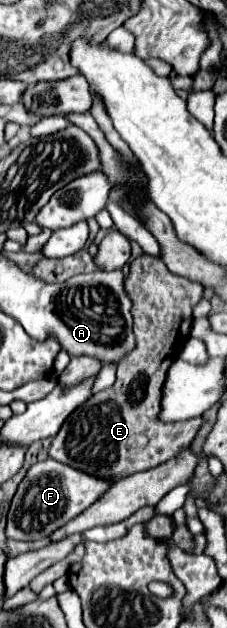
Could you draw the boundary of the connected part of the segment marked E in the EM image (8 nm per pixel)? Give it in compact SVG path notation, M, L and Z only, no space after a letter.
M142 253L130 263L130 275L126 279L126 293L132 299L136 347L132 353L124 357L124 361L120 361L118 371L116 371L116 383L110 389L104 389L92 395L88 401L84 401L84 405L76 407L68 415L62 429L52 439L52 445L50 445L52 459L72 465L74 469L80 469L84 473L98 475L98 477L126 477L136 471L152 469L172 459L184 445L190 445L194 441L198 427L206 421L203 416L167 424L158 421L156 415L160 411L162 383L166 379L166 371L172 365L172 361L178 357L178 351L182 351L186 343L186 337L192 327L192 307L202 299L202 291L204 287L200 283L172 275L160 257Z

